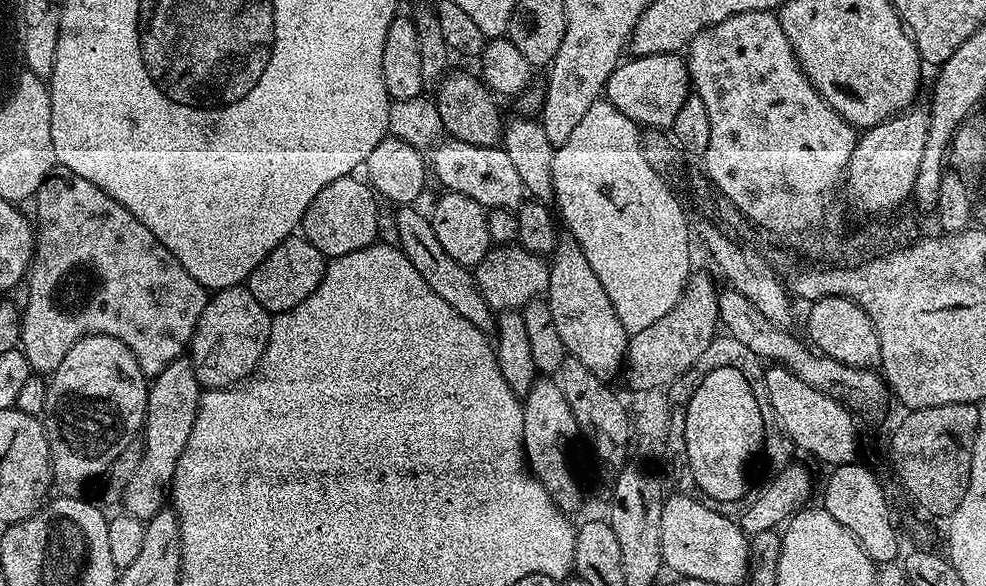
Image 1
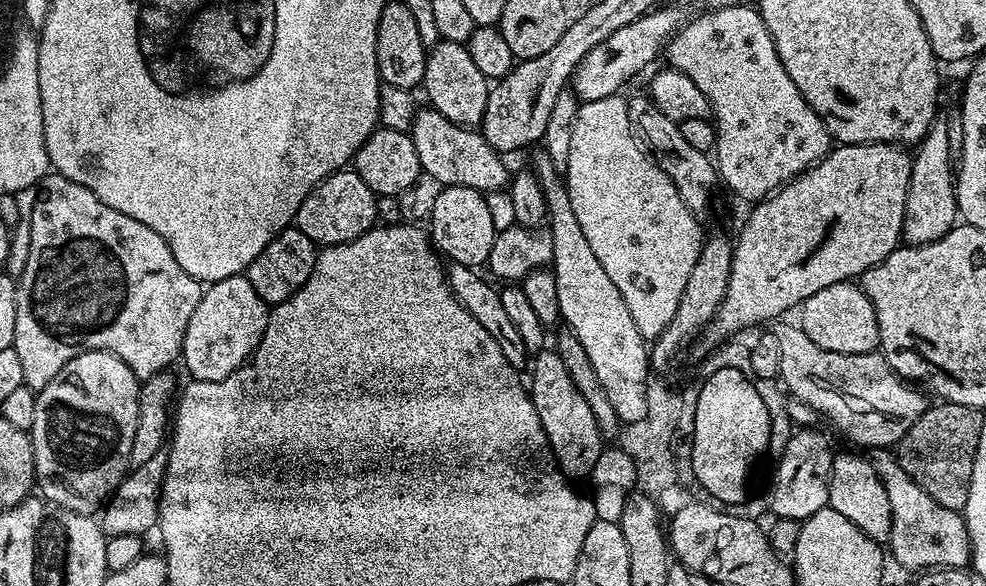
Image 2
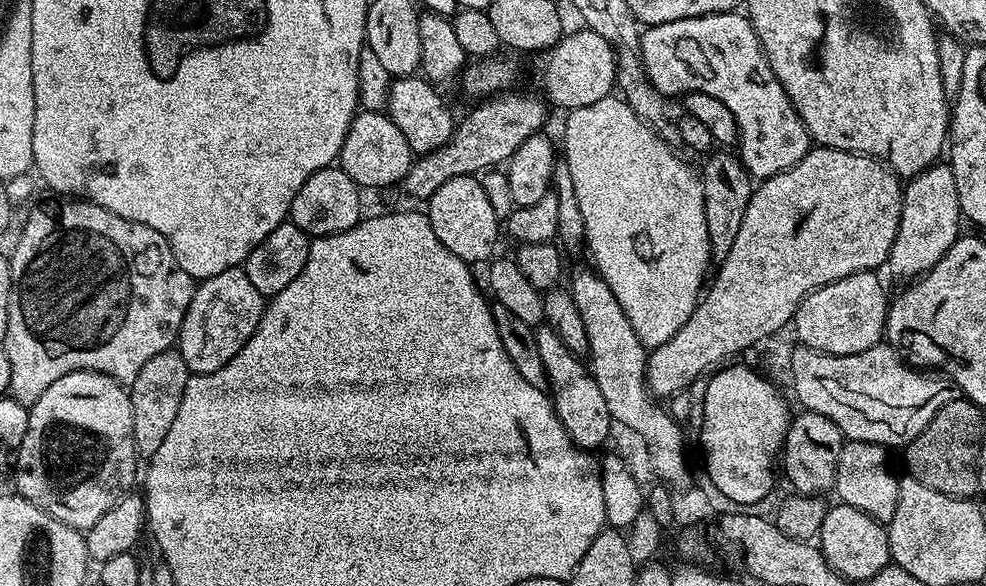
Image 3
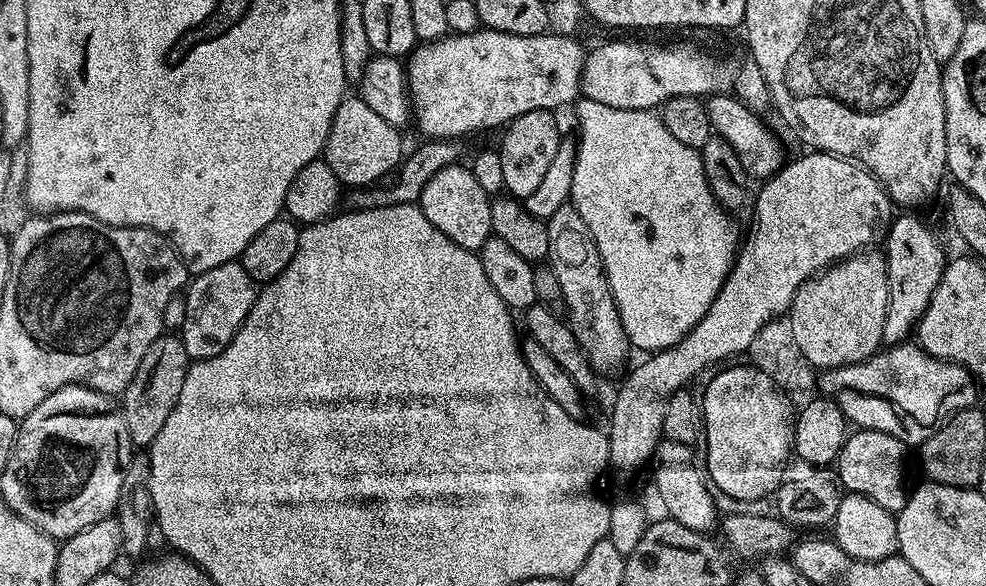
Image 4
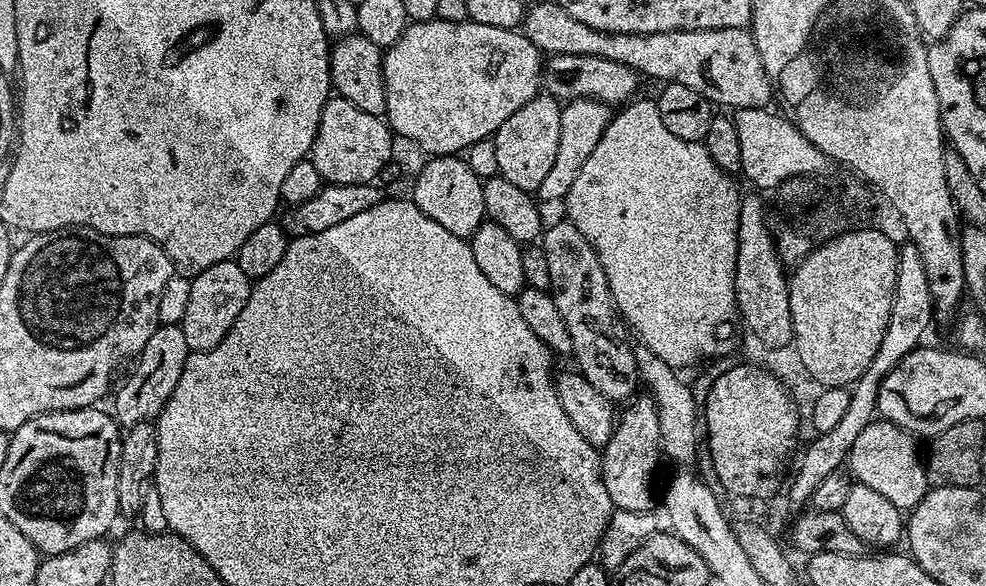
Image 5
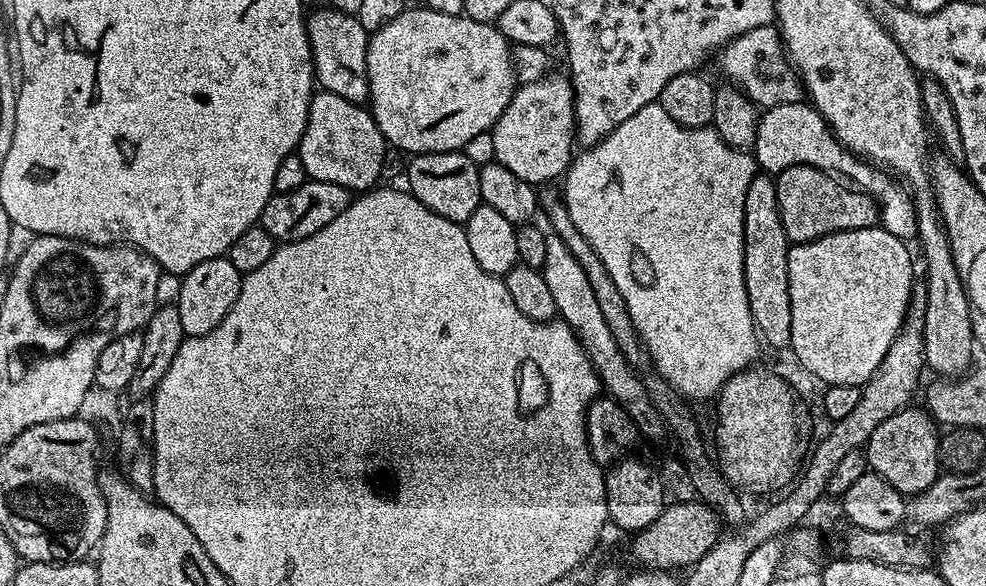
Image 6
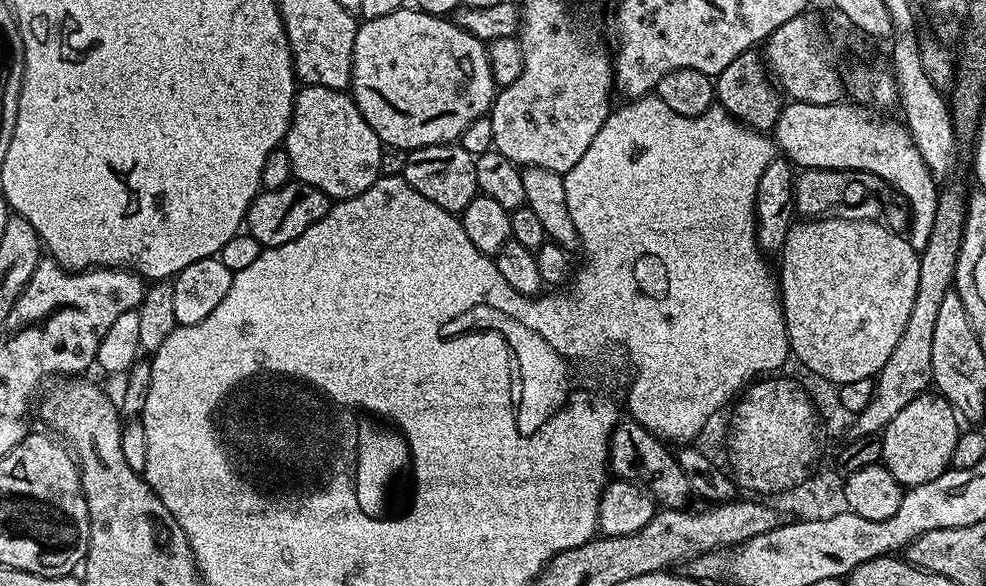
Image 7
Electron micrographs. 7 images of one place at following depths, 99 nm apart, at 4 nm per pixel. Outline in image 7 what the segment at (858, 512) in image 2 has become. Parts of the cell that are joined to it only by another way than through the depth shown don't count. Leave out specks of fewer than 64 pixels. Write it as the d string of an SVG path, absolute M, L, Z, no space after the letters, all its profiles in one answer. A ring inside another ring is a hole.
M925 394L914 398L906 410L901 410L882 429L882 463L894 474L902 486L930 482L938 474L947 472L954 454L954 442L958 442L962 424L958 413L946 397Z

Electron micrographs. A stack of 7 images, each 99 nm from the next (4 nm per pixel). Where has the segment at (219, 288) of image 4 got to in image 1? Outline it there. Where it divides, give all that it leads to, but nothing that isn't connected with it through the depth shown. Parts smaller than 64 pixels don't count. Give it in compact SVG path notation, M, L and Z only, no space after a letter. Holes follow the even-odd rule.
M247 286L219 289L202 310L190 345L190 363L200 385L205 389L231 388L247 380L260 366L271 325L272 316Z

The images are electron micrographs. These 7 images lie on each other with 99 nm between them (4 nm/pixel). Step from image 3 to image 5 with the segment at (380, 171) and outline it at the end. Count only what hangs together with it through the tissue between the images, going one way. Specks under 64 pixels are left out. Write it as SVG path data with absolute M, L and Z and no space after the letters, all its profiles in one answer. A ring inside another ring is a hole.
M333 94L322 110L310 159L321 181L330 184L371 184L393 159L392 140L394 133L381 117L366 114L366 110L358 110L354 102Z

